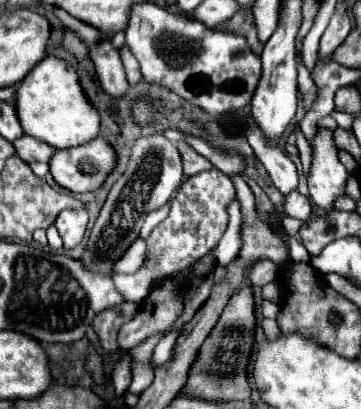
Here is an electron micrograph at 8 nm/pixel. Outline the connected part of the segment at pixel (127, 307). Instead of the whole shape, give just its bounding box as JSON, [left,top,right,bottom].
[92,302,140,352]

